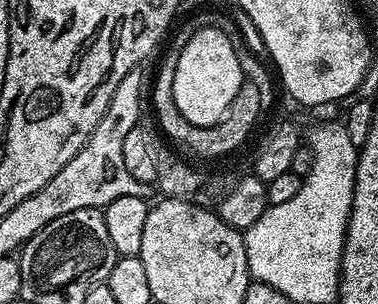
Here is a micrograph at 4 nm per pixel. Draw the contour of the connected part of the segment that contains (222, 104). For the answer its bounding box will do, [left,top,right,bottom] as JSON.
[172,28,243,126]

